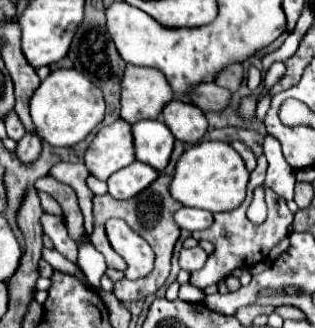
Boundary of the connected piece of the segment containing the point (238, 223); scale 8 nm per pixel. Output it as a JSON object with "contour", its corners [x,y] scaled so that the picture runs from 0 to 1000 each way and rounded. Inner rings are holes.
{"contour":[[[822,476],[816,488],[816,512],[797,524],[797,549],[790,549],[790,573],[784,573],[784,604],[778,616],[733,640],[733,646],[702,646],[702,652],[683,652],[683,677],[670,695],[657,701],[638,701],[638,707],[619,707],[613,726],[644,726],[644,732],[663,732],[676,750],[683,750],[683,768],[663,780],[657,805],[613,829],[606,841],[606,866],[625,872],[625,878],[651,878],[651,872],[670,872],[670,866],[689,866],[708,841],[733,835],[740,823],[752,817],[778,817],[784,799],[829,799],[848,787],[854,762],[886,744],[905,720],[911,720],[911,695],[924,689],[930,677],[930,646],[911,634],[911,616],[898,604],[886,604],[867,579],[841,573],[841,604],[848,604],[848,628],[854,628],[854,659],[835,683],[797,683],[778,659],[797,610],[803,610],[803,579],[822,567],[822,561],[841,561],[841,524],[848,524],[848,488],[841,476]],[[784,793],[784,799],[778,799]]]}

